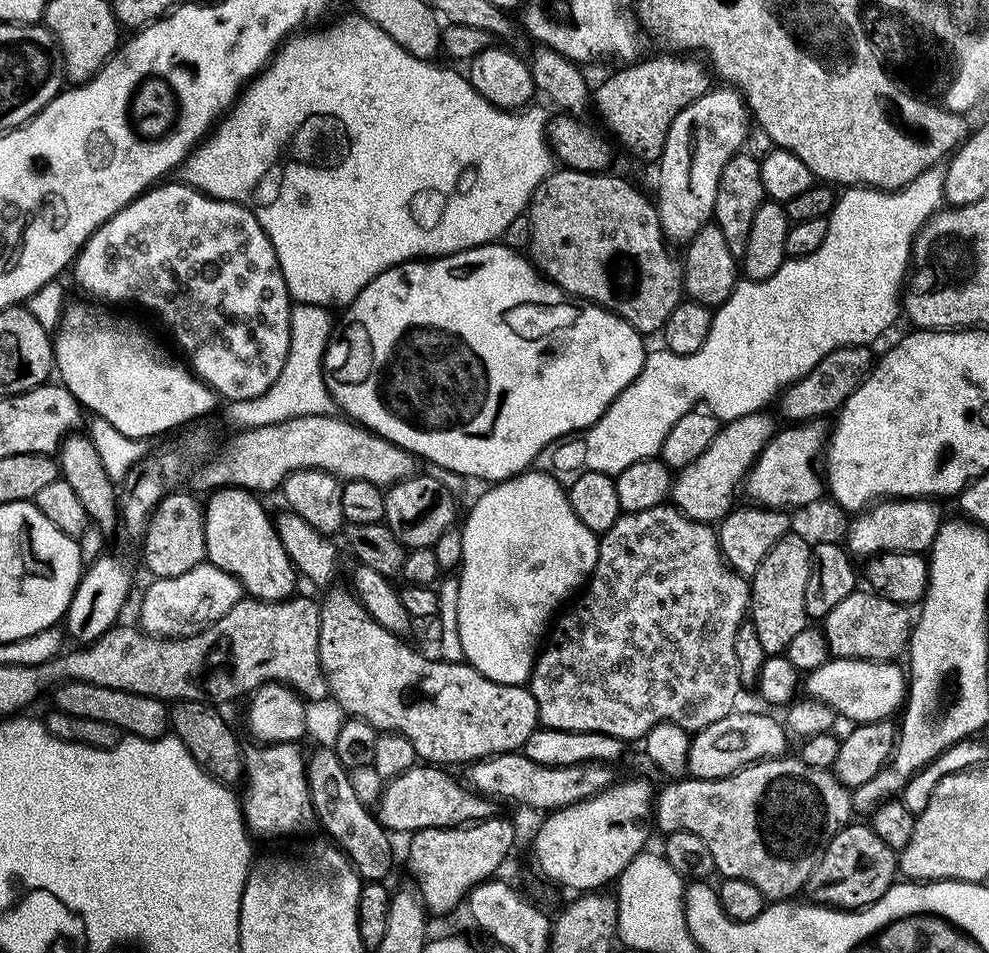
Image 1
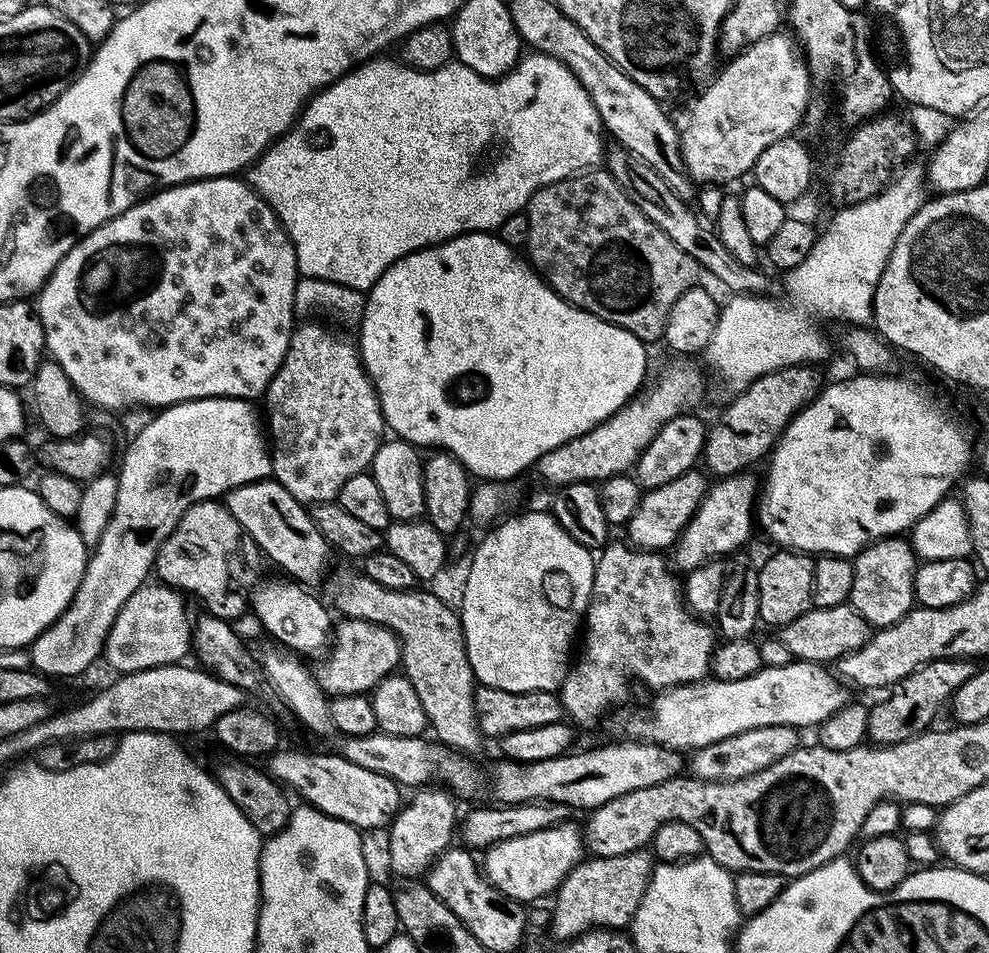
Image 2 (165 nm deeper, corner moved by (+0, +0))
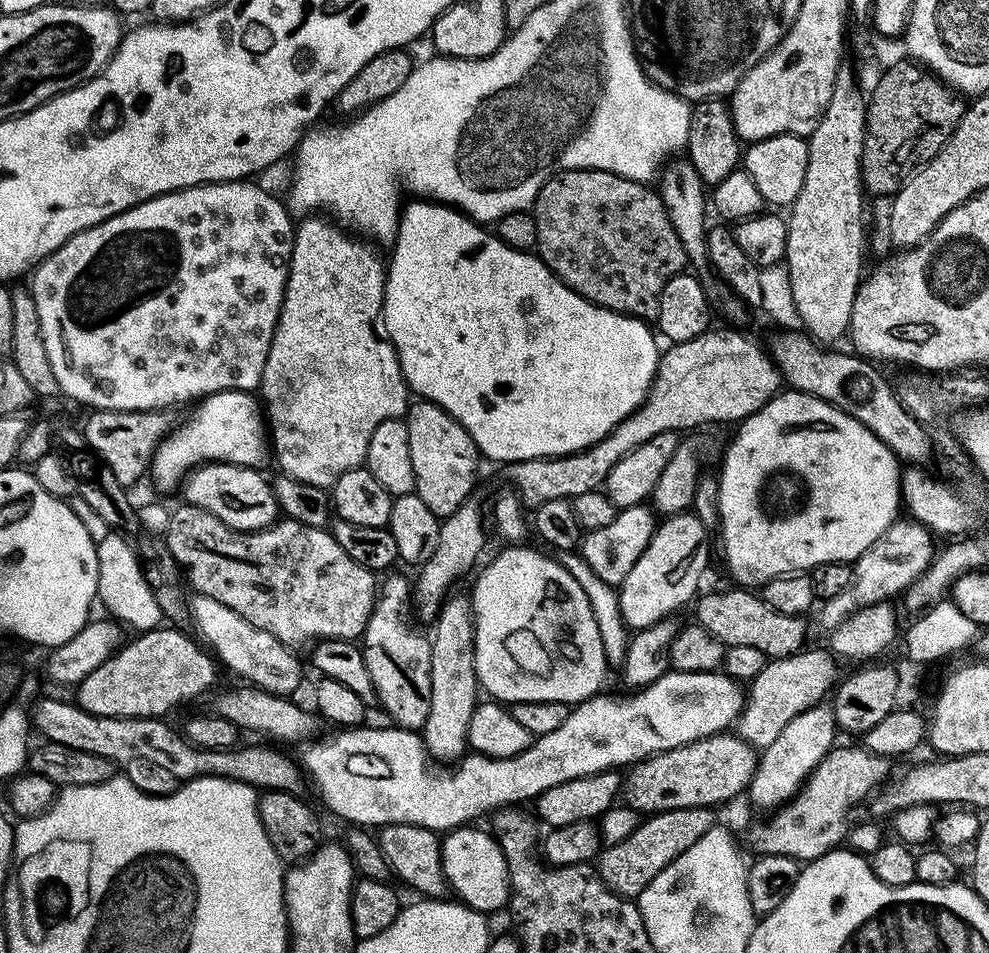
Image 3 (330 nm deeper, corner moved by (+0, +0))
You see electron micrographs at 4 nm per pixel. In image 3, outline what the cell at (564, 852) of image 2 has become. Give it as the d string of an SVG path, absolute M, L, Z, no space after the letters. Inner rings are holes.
M480 826L453 828L441 839L440 861L448 887L457 892L459 903L467 904L475 912L491 914L510 900L508 863L491 831L483 832Z

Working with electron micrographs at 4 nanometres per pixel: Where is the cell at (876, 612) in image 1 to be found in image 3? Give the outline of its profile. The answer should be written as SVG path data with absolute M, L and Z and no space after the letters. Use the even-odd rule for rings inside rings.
M740 586L733 589L733 592L706 593L705 591L694 604L695 623L703 626L709 634L729 648L754 646L757 650L762 650L762 654L774 660L783 656L792 656L805 647L804 639L808 636L808 624L804 616L778 614L774 606L764 601L763 595L753 594Z

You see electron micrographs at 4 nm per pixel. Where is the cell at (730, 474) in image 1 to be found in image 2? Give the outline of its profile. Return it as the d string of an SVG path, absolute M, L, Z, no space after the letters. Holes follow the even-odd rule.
M693 470L682 474L682 478L674 478L674 482L666 482L666 486L647 489L640 497L638 510L634 510L634 518L630 518L626 526L627 543L650 552L671 549L680 539L690 518L694 518L709 487L709 477L703 471Z

